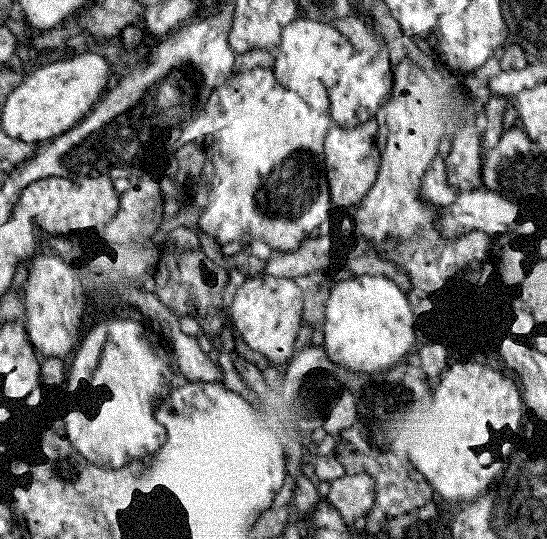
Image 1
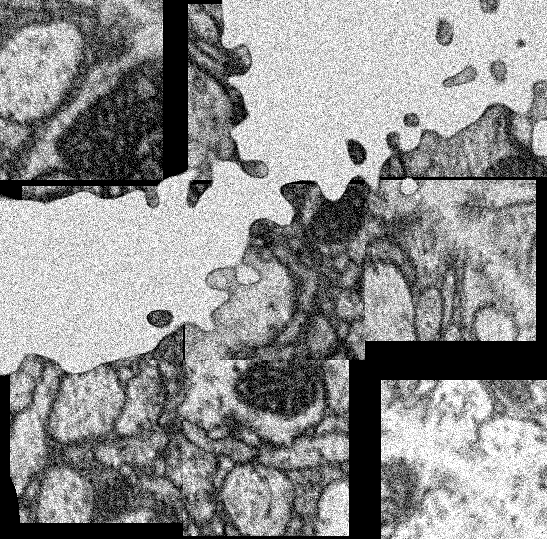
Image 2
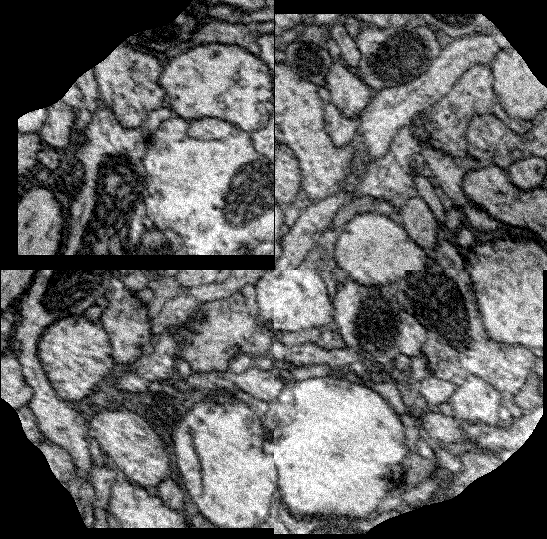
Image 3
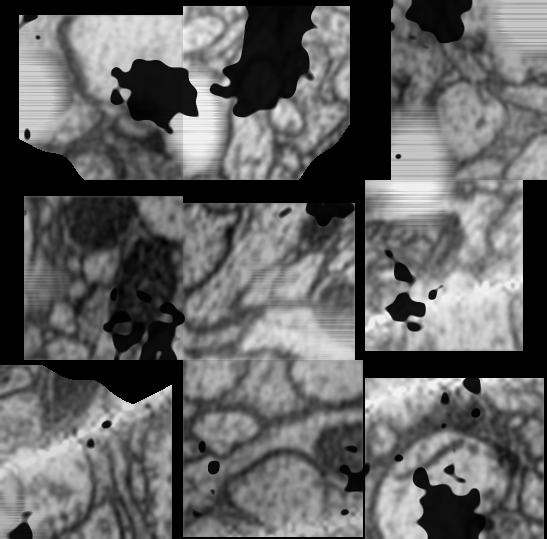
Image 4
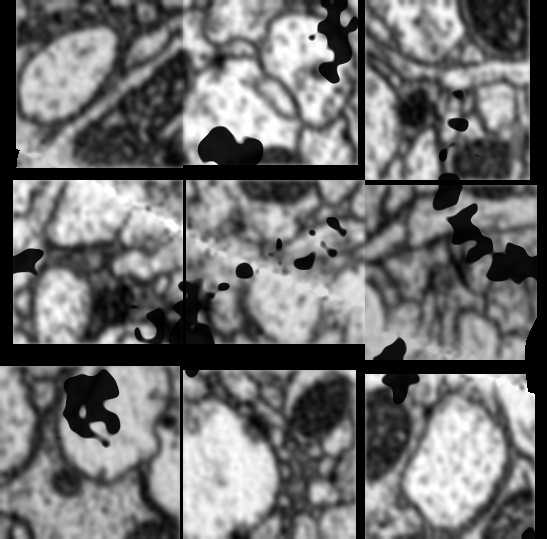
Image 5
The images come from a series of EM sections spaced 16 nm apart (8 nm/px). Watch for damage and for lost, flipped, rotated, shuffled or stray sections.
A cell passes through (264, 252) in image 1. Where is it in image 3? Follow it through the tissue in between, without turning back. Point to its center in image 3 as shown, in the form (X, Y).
(263, 248)

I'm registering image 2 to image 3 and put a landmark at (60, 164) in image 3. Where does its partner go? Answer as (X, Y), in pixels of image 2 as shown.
(113, 27)

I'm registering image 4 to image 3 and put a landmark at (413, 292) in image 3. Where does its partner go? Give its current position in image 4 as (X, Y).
(144, 253)

